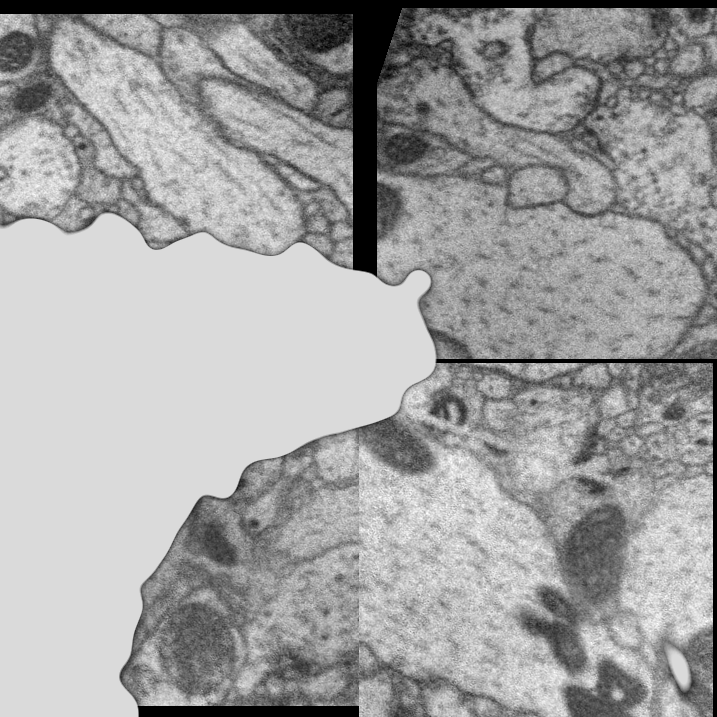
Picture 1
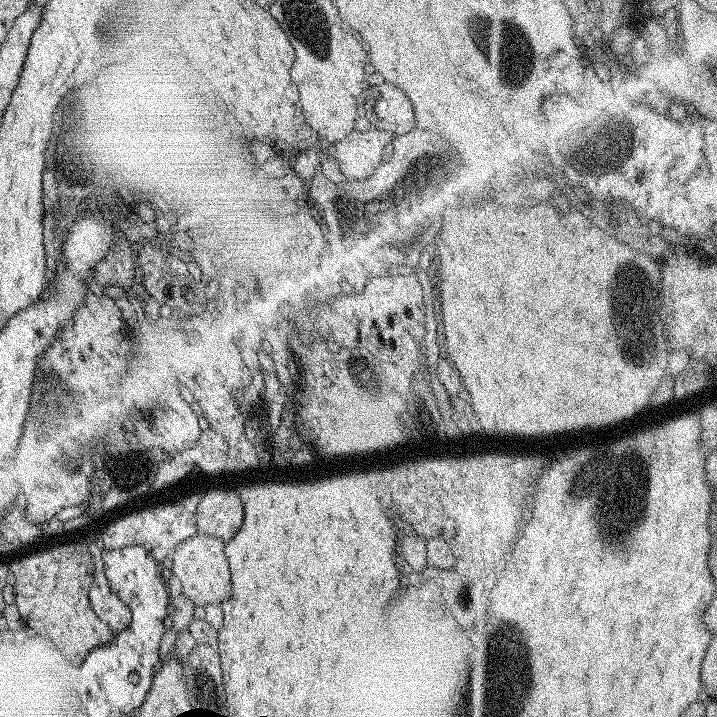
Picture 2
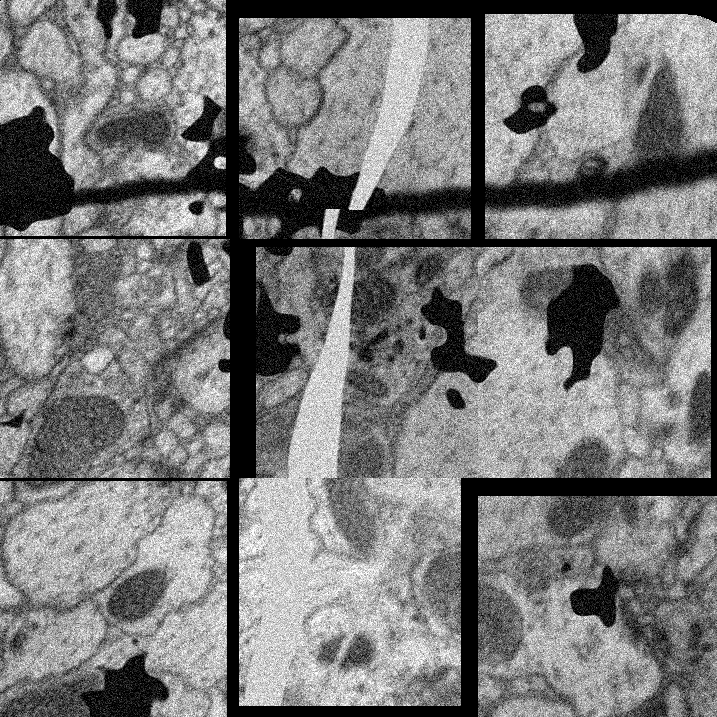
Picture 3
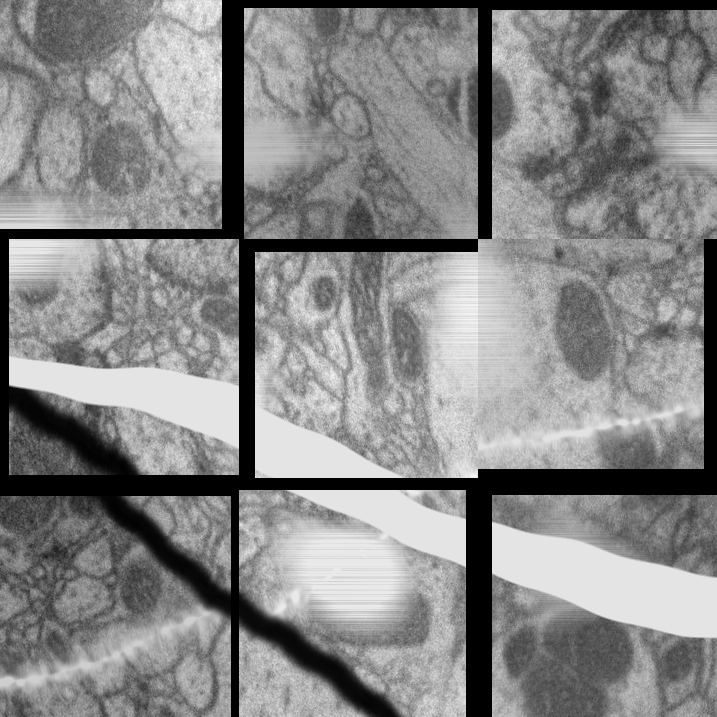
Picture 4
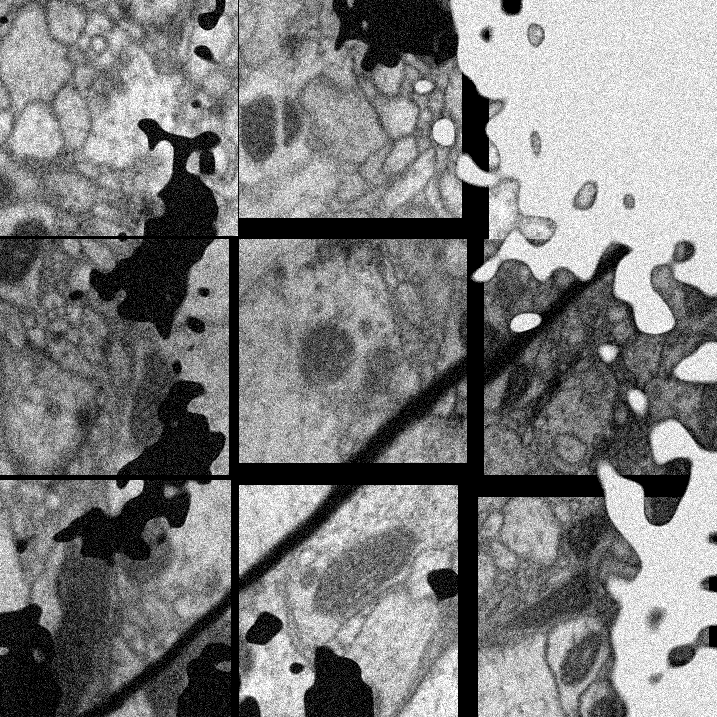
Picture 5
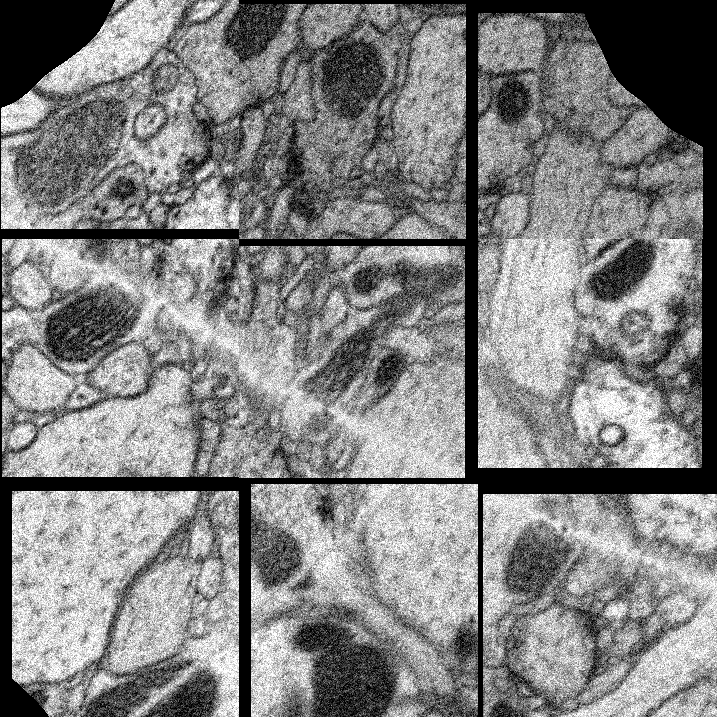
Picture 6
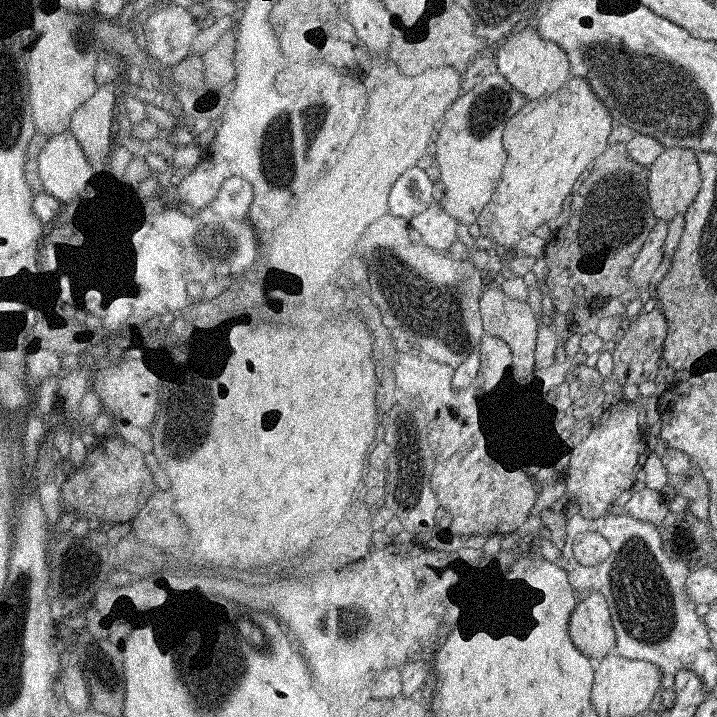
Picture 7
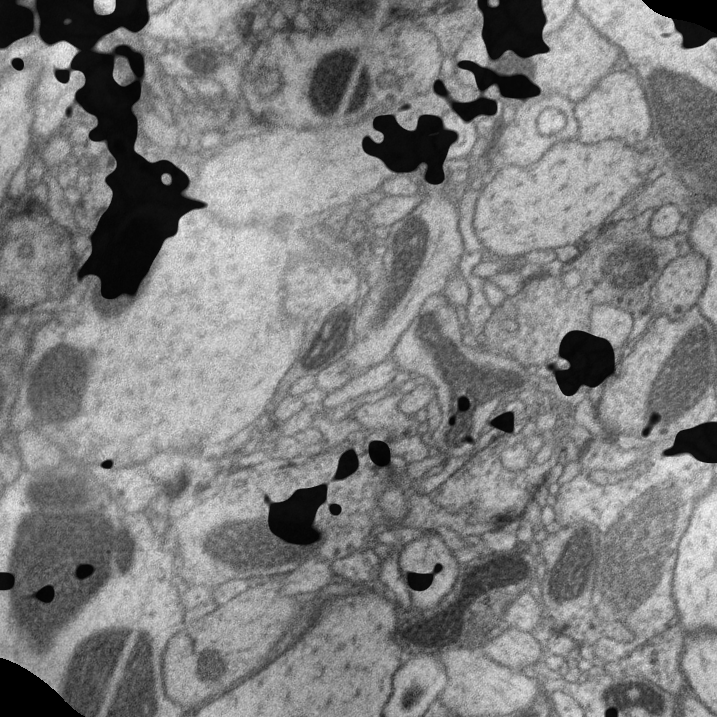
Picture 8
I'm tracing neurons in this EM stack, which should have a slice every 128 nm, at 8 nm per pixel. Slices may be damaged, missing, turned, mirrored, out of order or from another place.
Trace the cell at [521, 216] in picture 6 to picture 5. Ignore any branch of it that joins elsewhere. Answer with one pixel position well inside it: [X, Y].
[397, 114]

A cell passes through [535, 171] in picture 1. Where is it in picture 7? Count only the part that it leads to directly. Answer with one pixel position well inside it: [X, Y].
[621, 688]

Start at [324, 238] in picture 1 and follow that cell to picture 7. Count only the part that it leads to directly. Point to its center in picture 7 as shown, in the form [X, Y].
[650, 258]

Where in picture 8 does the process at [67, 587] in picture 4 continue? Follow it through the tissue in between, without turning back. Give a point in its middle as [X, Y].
[514, 649]

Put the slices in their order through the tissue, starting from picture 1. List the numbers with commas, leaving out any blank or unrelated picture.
1, 3, 2, 7, 6, 4, 8, 5

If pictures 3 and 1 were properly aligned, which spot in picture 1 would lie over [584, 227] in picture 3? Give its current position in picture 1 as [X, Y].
[548, 494]

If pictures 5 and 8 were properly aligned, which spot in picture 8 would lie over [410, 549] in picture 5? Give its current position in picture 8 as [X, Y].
[323, 545]

